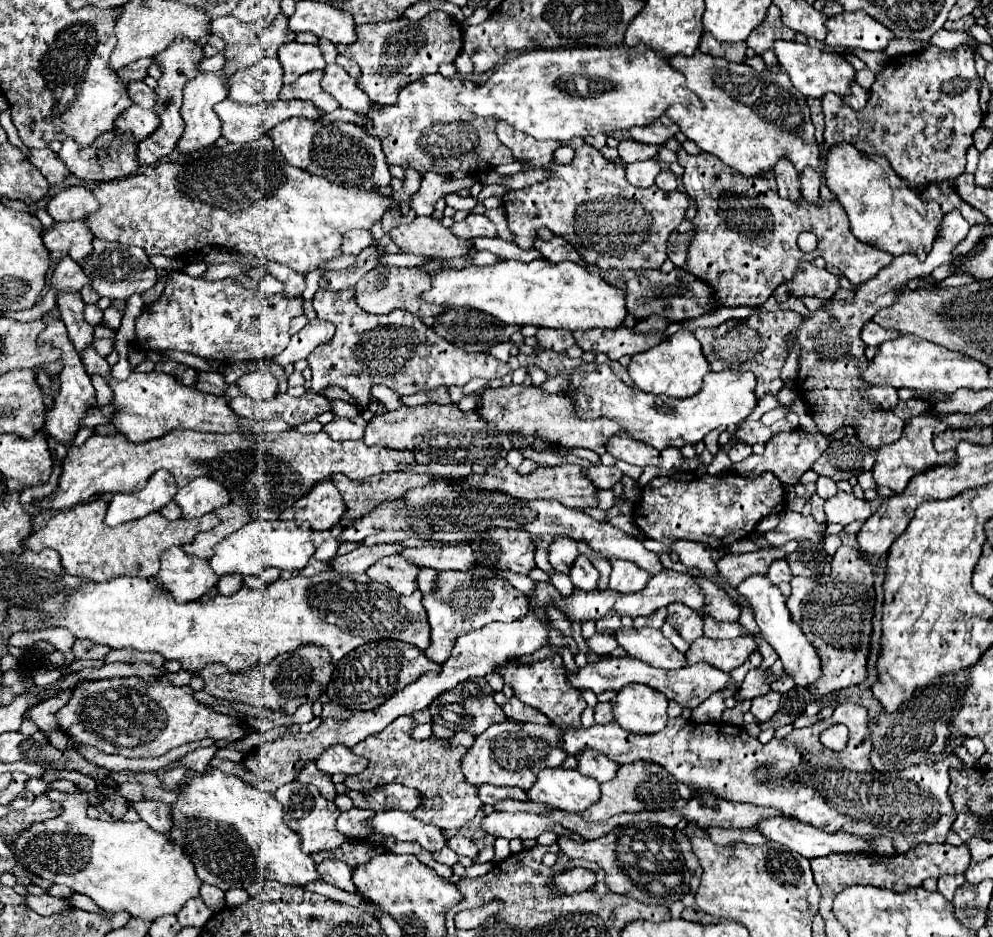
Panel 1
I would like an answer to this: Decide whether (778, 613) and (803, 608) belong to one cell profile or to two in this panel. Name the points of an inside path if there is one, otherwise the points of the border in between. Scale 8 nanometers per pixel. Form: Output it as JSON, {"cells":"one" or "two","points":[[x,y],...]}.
{"cells":"two","points":[[787,599],[786,606],[790,611],[791,619],[807,636],[810,644],[816,649],[820,660]]}

